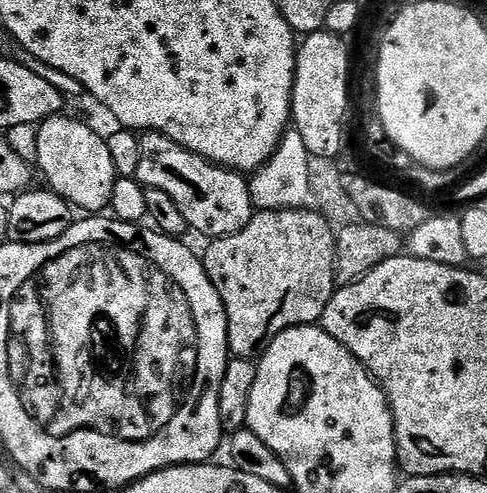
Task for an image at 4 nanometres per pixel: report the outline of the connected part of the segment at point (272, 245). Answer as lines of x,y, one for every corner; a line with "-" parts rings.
255,211
240,231
211,239
201,253
204,270
224,302
231,357
257,361
284,330
321,321
336,291
336,232
320,211
310,211

